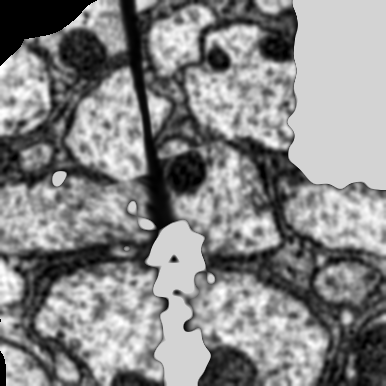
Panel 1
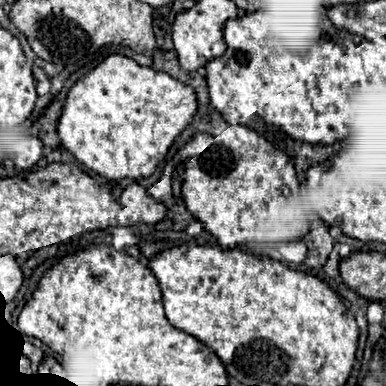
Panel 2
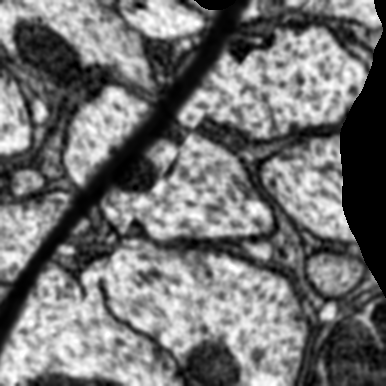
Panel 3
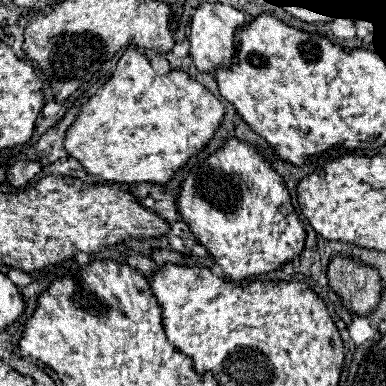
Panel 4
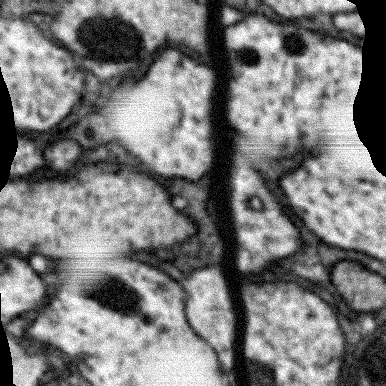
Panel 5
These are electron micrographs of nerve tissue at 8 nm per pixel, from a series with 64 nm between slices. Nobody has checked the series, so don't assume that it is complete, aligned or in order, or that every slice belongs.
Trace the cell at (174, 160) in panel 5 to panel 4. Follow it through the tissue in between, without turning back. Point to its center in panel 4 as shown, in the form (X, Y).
(138, 131)

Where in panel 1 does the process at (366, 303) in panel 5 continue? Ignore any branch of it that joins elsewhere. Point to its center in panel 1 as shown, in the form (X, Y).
(348, 284)

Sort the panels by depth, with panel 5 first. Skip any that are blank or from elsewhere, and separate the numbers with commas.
5, 4, 3, 2, 1

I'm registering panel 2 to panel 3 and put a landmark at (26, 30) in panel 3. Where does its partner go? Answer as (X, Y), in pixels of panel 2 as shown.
(49, 23)

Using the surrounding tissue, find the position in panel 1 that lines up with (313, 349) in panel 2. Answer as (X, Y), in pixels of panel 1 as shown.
(284, 360)

